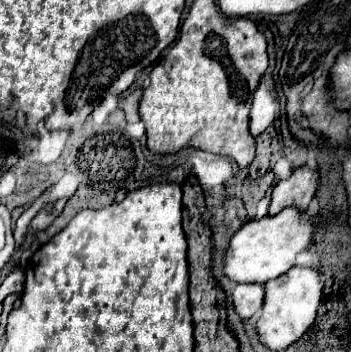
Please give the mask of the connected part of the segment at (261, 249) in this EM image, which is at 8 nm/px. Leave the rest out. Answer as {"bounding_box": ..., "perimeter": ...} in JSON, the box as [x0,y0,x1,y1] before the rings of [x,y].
{"bounding_box":[223,208,317,284],"perimeter":[[[287,208],[273,218],[251,220],[243,224],[229,240],[223,274],[237,284],[265,284],[295,264],[295,256],[307,250],[315,232],[317,218],[309,220],[307,214],[299,214],[295,208]]]}

